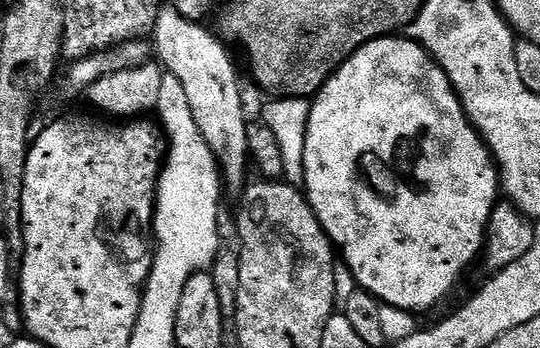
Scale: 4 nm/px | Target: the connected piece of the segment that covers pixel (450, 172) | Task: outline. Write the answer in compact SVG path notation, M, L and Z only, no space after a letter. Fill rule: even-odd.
M384 37L367 43L357 53L335 70L334 77L320 89L311 103L311 112L305 133L305 153L303 154L303 181L308 205L319 218L324 232L334 244L334 250L342 266L349 268L351 278L362 290L379 300L388 308L396 307L399 311L427 311L435 307L455 286L459 278L471 267L475 258L480 258L485 247L487 226L491 224L491 214L495 204L501 199L501 180L499 168L483 136L471 124L463 106L459 103L447 74L439 68L438 63L427 54L422 45L410 37Z

